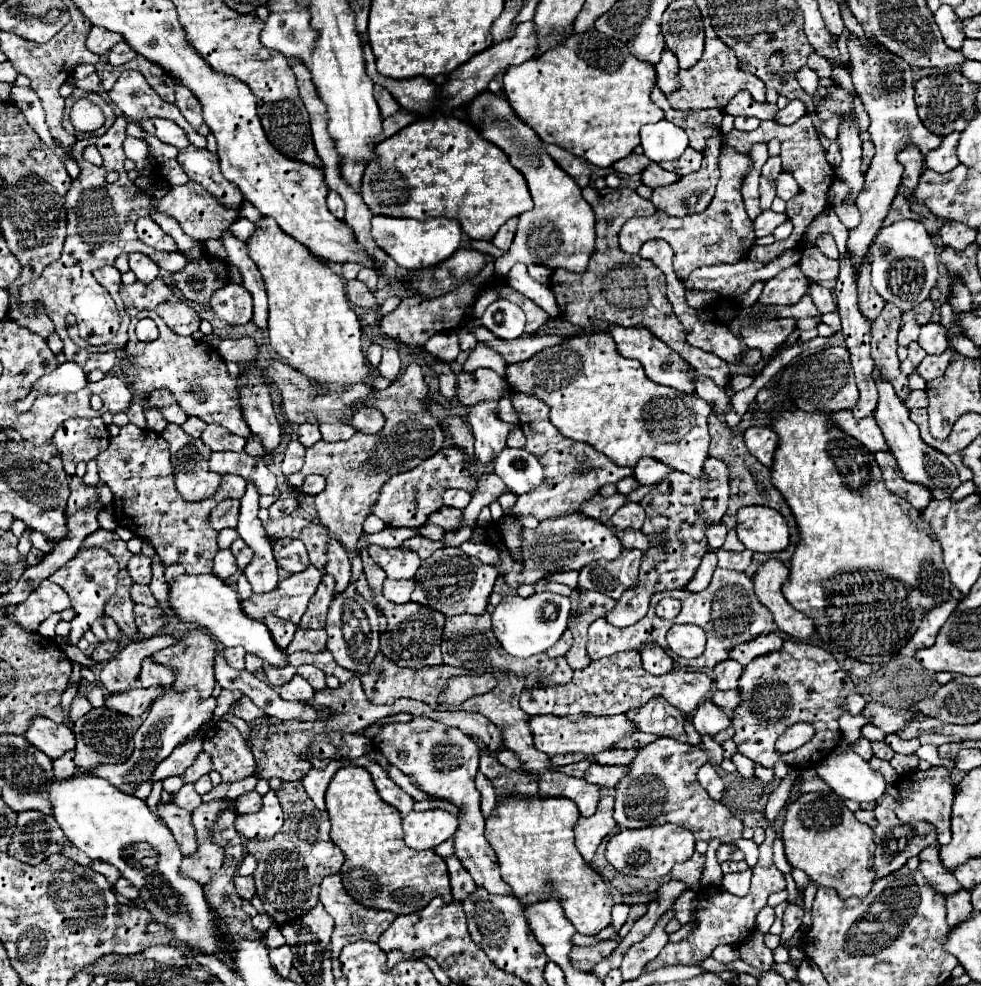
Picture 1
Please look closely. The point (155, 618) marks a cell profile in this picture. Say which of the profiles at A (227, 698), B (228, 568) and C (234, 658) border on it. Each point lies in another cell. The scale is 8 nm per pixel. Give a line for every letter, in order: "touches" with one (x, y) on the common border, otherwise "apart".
A: apart
B: apart
C: apart

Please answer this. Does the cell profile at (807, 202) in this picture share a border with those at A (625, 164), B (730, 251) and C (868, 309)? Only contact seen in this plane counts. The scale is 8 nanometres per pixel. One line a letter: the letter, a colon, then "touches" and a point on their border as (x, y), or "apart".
A: apart
B: touches (734, 150)
C: apart

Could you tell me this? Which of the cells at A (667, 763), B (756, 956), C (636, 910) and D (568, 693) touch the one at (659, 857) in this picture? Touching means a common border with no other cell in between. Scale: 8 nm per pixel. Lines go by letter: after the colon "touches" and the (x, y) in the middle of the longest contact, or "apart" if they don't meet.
A: touches (663, 824)
B: apart
C: apart
D: apart

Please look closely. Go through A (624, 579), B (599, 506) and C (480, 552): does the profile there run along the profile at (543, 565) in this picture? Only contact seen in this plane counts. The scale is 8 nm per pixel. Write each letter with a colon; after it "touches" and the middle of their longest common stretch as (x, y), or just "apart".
A: touches (602, 559)
B: touches (593, 517)
C: touches (495, 549)

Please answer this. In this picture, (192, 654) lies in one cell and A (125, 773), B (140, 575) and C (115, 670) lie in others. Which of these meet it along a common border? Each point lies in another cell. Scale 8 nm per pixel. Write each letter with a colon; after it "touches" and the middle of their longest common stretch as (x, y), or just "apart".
A: touches (190, 687)
B: apart
C: touches (165, 647)

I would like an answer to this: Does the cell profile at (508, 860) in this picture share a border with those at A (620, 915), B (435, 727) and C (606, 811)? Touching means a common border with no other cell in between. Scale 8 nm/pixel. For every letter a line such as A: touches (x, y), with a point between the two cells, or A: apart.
A: touches (610, 914)
B: touches (497, 859)
C: touches (575, 844)

